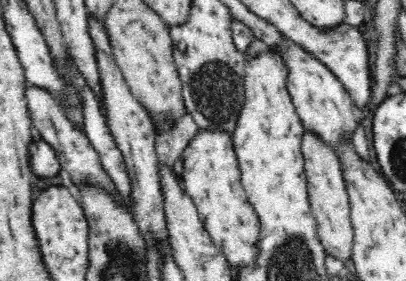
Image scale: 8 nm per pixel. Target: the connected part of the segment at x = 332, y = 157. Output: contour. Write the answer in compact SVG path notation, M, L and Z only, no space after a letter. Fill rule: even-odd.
M304 131L300 149L304 156L309 202L317 223L317 234L327 255L341 259L343 262L348 261L352 258L354 228L350 221L350 200L348 200L339 157L327 143L311 131Z

